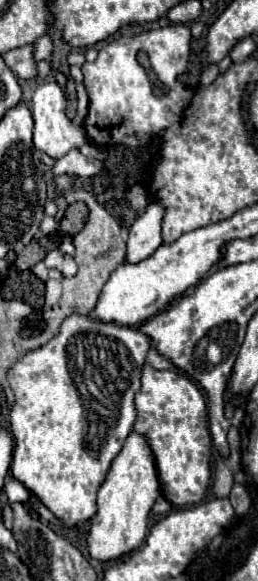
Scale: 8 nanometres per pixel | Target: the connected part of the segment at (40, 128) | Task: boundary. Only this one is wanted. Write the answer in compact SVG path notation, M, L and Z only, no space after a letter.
M51 80L51 82L43 82L37 86L37 90L33 92L33 106L31 106L31 112L33 112L33 120L35 120L35 130L33 130L33 144L37 150L53 156L53 158L61 158L65 156L73 146L81 148L85 142L87 142L87 134L81 130L81 128L75 128L67 116L65 116L65 106L67 106L67 100L65 100L65 94L61 90L61 86Z

